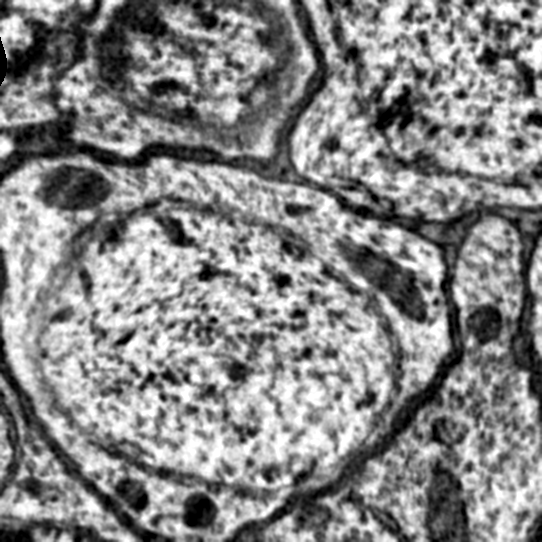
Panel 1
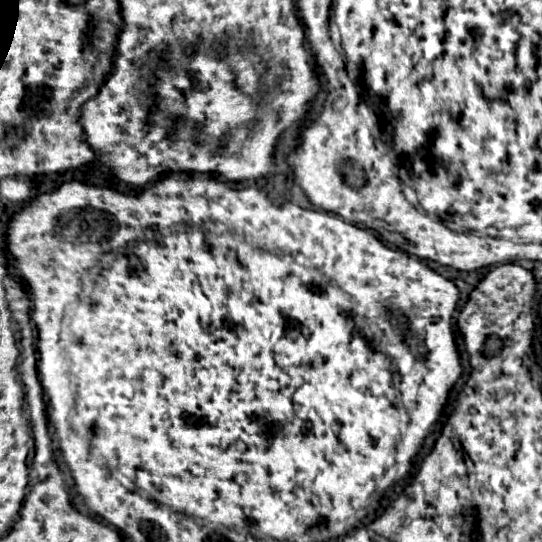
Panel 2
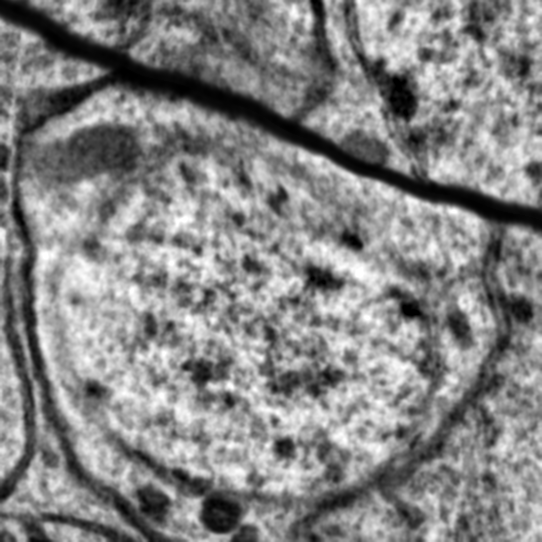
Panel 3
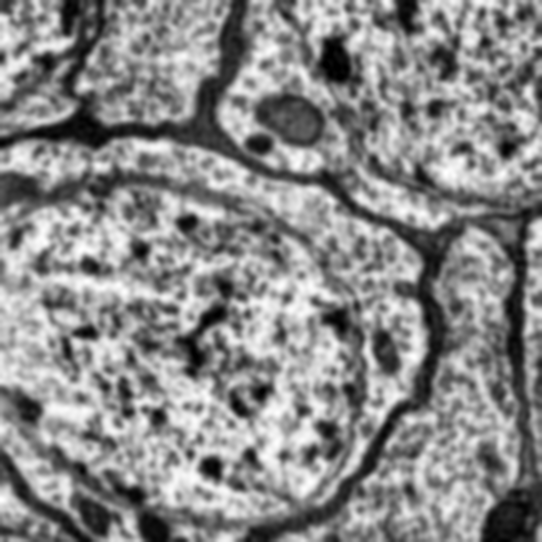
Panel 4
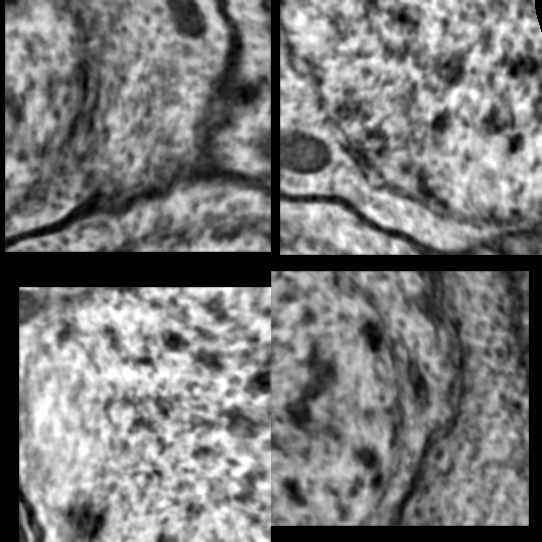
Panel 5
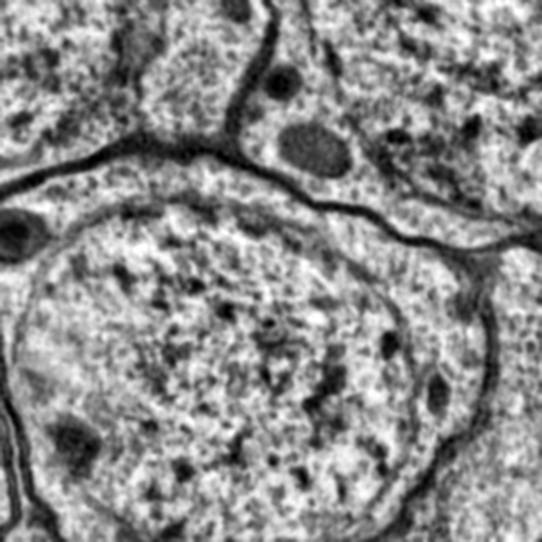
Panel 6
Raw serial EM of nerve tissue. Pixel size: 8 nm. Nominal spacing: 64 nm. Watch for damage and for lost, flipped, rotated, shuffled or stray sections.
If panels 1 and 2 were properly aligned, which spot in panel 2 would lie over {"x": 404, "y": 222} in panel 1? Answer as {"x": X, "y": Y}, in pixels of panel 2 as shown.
{"x": 422, "y": 265}

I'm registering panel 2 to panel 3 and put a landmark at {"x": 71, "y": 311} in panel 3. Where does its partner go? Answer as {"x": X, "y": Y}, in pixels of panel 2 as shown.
{"x": 75, "y": 353}

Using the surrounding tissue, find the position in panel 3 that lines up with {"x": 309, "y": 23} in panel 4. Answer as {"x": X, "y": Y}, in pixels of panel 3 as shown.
{"x": 380, "y": 62}

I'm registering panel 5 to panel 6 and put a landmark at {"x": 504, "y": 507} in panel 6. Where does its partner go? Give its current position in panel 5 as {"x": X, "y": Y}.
{"x": 492, "y": 497}

